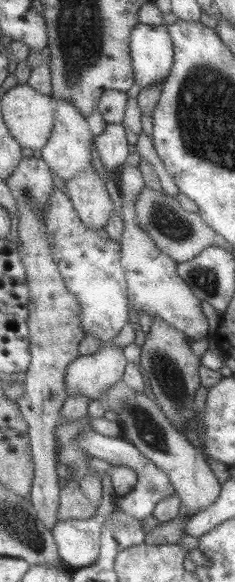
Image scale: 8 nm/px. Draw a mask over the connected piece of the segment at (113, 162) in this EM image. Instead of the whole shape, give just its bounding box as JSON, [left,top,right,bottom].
[93,123,128,171]

